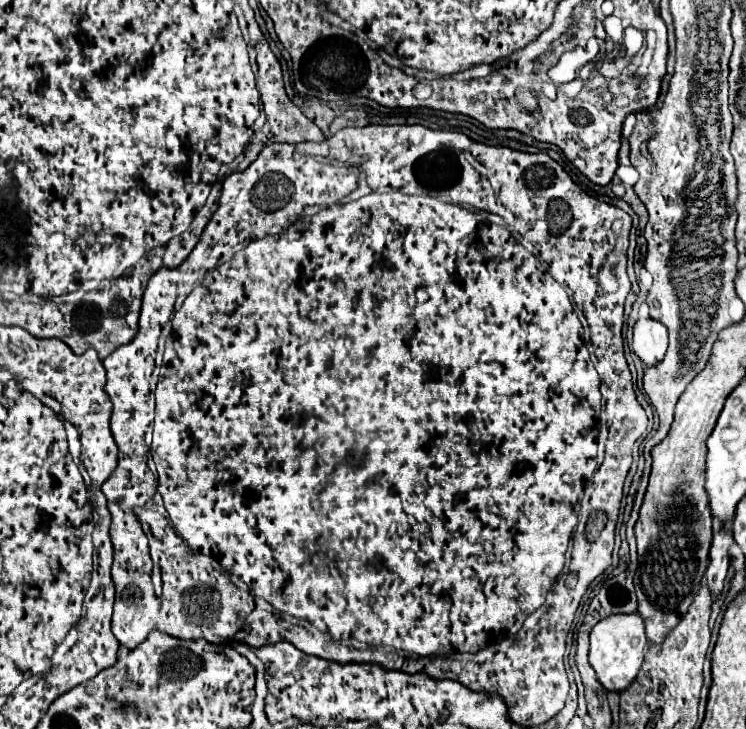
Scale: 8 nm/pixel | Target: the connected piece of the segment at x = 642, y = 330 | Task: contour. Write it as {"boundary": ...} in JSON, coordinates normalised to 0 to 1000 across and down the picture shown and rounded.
{"boundary":[[[874,436],[853,439],[847,477],[863,499],[885,497],[893,486],[893,477],[895,477],[893,447],[882,439],[874,439]]]}

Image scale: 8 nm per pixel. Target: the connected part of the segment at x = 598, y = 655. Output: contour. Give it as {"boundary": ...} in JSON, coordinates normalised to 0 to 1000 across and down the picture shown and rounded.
{"boundary":[[[823,842],[804,850],[791,867],[791,894],[788,908],[799,922],[802,936],[815,949],[839,947],[858,922],[863,889],[869,878],[863,870],[863,850],[858,842]]]}

